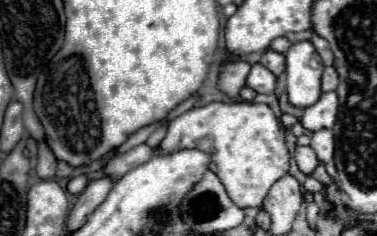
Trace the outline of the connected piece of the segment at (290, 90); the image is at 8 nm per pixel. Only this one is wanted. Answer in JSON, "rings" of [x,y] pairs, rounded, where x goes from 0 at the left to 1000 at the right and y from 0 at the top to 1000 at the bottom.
{"rings":[[[822,174],[780,182],[759,216],[759,403],[780,453],[822,453],[849,403],[854,250]]]}

